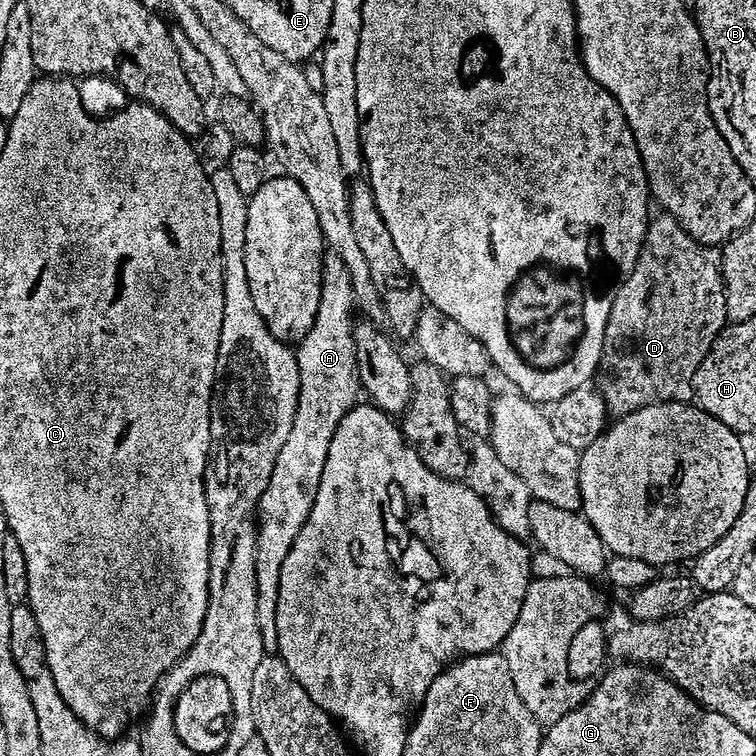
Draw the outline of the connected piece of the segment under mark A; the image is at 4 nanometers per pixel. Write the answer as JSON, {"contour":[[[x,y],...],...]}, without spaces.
{"contour":[[[329,247],[324,254],[324,266],[320,271],[320,305],[318,306],[318,314],[314,320],[314,326],[310,326],[310,334],[306,334],[306,338],[302,338],[298,342],[295,349],[296,361],[300,370],[300,393],[298,394],[298,406],[294,414],[294,426],[290,426],[290,438],[286,438],[286,443],[282,445],[282,450],[278,450],[278,462],[274,462],[274,470],[270,474],[270,482],[266,486],[266,490],[260,499],[260,507],[258,509],[258,527],[256,530],[256,573],[258,574],[258,626],[262,630],[262,642],[264,643],[265,653],[272,654],[278,649],[278,622],[276,621],[276,607],[278,606],[278,586],[280,585],[280,575],[282,574],[282,562],[286,562],[286,554],[290,554],[290,546],[294,542],[294,538],[298,538],[298,530],[302,530],[302,526],[306,522],[306,518],[310,514],[310,510],[314,506],[314,498],[318,494],[318,486],[322,482],[322,470],[326,466],[326,458],[330,450],[330,442],[334,438],[334,434],[338,430],[338,426],[342,422],[344,415],[353,408],[357,403],[356,391],[361,391],[360,376],[356,373],[356,346],[352,337],[354,327],[354,319],[352,320],[352,306],[354,308],[354,293],[352,284],[352,272],[350,265],[344,261],[344,256],[338,249]]]}

